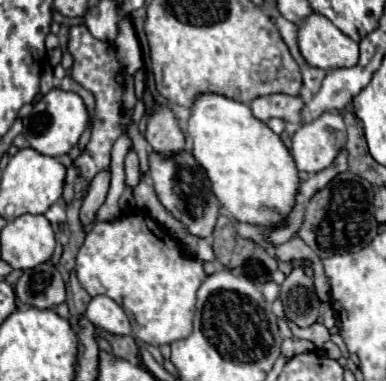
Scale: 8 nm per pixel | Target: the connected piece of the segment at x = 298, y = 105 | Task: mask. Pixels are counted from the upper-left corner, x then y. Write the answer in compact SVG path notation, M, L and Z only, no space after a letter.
M270 94L270 96L260 96L256 100L252 100L250 104L252 114L262 120L268 122L268 118L282 118L286 122L294 122L300 124L302 122L302 106L304 100L302 96L288 96L288 94Z

